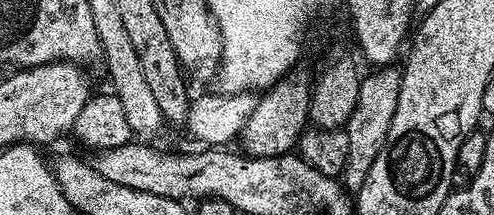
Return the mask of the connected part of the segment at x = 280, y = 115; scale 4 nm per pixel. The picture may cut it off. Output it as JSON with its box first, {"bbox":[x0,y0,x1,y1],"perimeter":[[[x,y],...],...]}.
{"bbox":[240,75,311,157],"perimeter":[[[287,75],[271,85],[254,103],[252,115],[246,120],[240,134],[240,142],[251,157],[278,157],[289,153],[299,144],[310,119],[311,78]]]}

